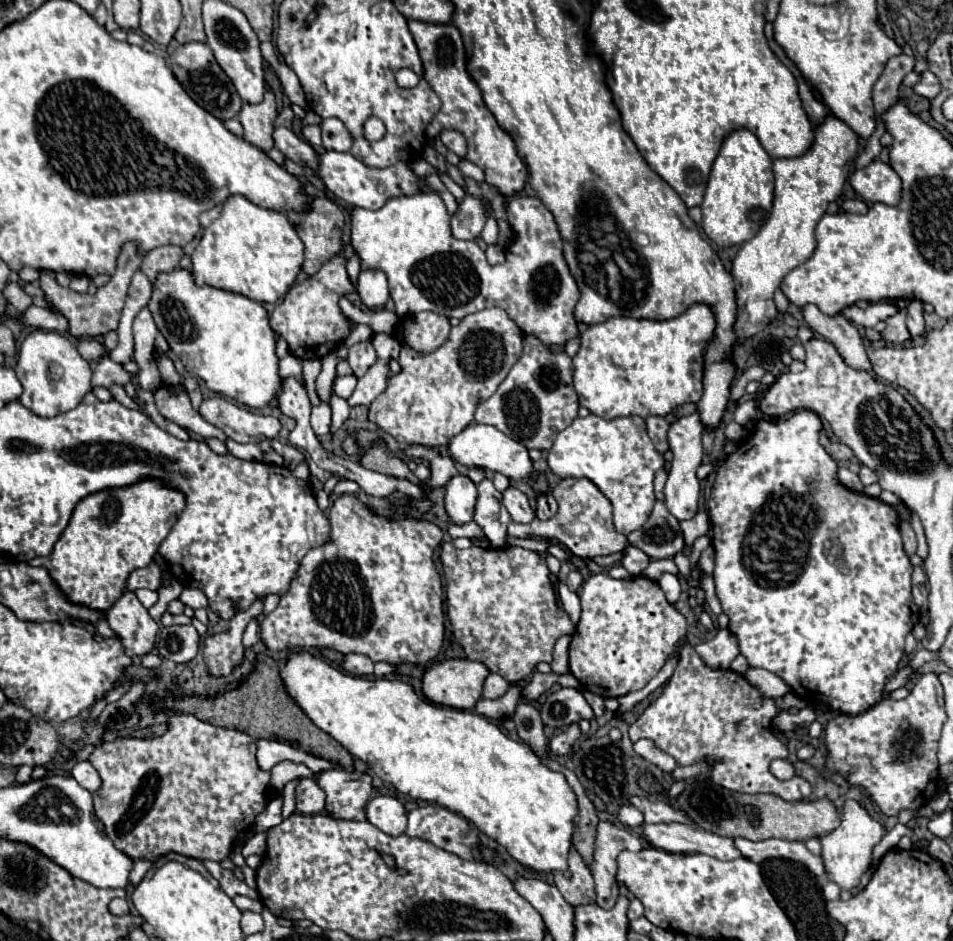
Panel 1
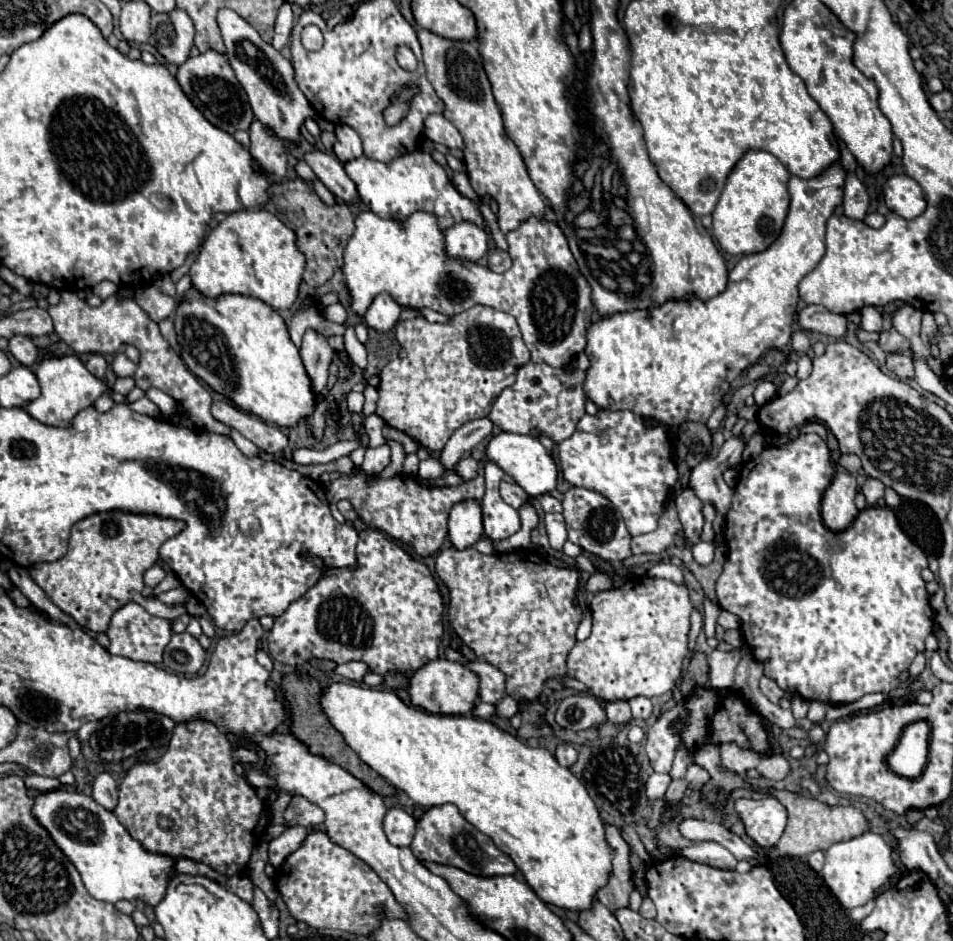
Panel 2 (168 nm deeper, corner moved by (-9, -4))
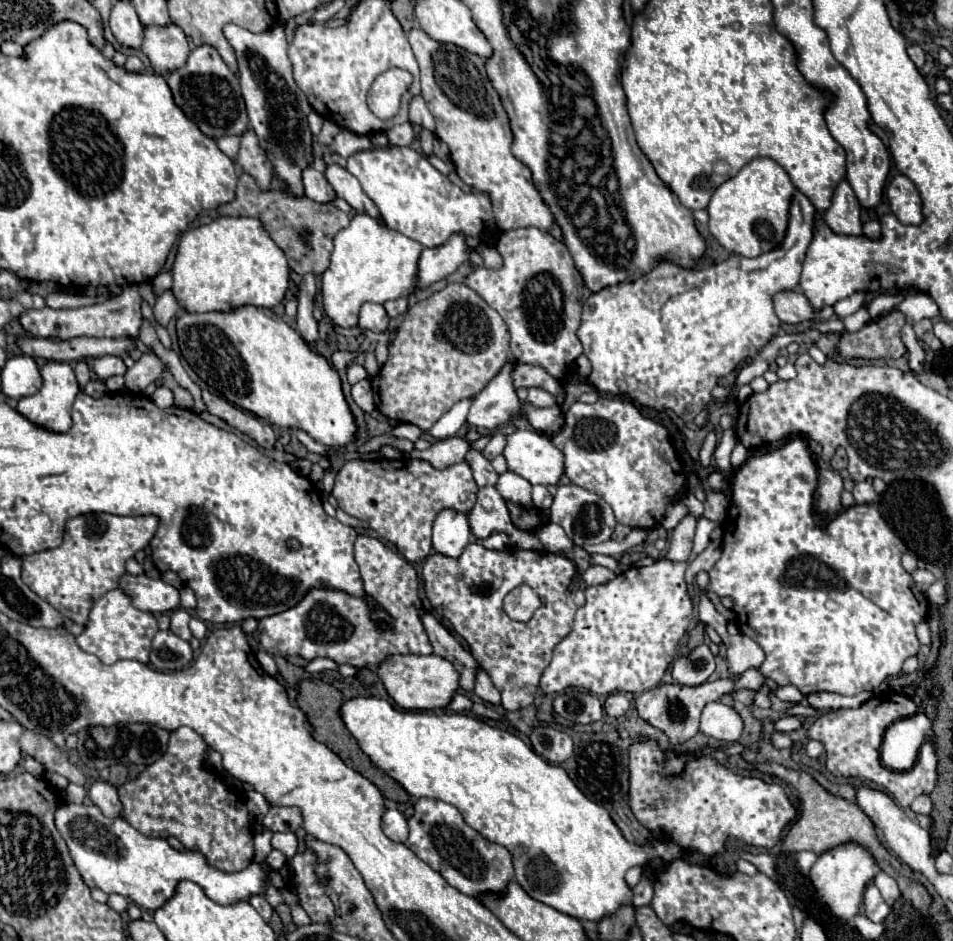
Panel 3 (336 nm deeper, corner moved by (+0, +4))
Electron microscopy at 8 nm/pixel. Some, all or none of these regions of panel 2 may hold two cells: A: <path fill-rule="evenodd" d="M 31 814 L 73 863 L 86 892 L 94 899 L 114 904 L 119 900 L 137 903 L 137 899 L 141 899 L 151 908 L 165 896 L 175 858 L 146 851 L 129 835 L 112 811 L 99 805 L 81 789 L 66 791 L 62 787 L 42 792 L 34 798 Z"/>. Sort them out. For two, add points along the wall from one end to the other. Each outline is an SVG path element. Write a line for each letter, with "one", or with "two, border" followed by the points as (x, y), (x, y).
A: one

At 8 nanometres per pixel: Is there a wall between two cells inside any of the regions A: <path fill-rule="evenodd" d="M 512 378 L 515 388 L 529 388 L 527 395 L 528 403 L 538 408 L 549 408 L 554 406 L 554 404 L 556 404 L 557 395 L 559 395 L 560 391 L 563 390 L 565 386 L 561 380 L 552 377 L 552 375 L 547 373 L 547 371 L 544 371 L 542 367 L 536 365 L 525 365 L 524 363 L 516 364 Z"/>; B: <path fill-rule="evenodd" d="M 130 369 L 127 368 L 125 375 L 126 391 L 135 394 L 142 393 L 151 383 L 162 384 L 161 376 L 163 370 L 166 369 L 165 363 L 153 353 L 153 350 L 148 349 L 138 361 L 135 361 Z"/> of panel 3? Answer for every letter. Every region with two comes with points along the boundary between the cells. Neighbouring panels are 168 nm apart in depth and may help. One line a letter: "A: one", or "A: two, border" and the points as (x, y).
A: two, border (528, 387), (542, 386), (555, 399)
B: one

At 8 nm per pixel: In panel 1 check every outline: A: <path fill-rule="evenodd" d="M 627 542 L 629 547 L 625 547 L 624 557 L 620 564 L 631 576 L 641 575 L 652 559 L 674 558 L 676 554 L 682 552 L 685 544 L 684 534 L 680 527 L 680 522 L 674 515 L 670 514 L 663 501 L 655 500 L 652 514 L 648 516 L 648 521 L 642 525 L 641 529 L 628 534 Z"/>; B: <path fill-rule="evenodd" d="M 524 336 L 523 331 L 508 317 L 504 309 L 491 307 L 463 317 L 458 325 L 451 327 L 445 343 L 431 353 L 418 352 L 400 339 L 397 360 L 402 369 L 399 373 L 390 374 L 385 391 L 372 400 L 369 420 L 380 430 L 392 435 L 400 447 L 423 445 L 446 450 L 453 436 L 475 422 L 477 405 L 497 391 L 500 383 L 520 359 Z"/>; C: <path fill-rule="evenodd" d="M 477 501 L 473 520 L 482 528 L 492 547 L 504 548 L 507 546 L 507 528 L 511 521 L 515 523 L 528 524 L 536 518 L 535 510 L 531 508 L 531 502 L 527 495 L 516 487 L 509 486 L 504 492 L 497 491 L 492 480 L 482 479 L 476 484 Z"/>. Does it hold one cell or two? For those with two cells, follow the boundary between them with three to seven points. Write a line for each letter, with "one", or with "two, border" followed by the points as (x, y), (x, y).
A: two, border (629, 546), (638, 547), (651, 559)
B: one
C: two, border (502, 492), (501, 504), (513, 519)

